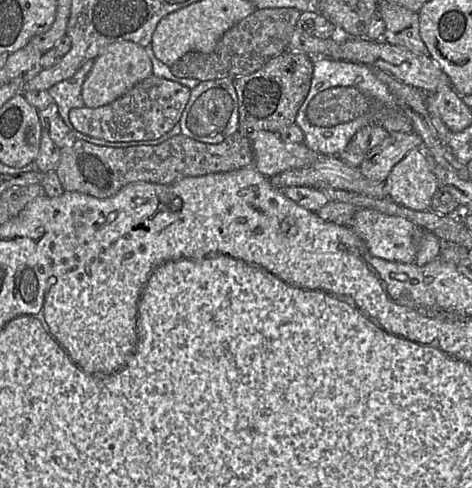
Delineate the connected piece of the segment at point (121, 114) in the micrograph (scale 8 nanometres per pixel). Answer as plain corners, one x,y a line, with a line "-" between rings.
151,75
108,105
70,110
69,120
79,132
109,142
156,140
179,123
190,95
191,89
188,87

